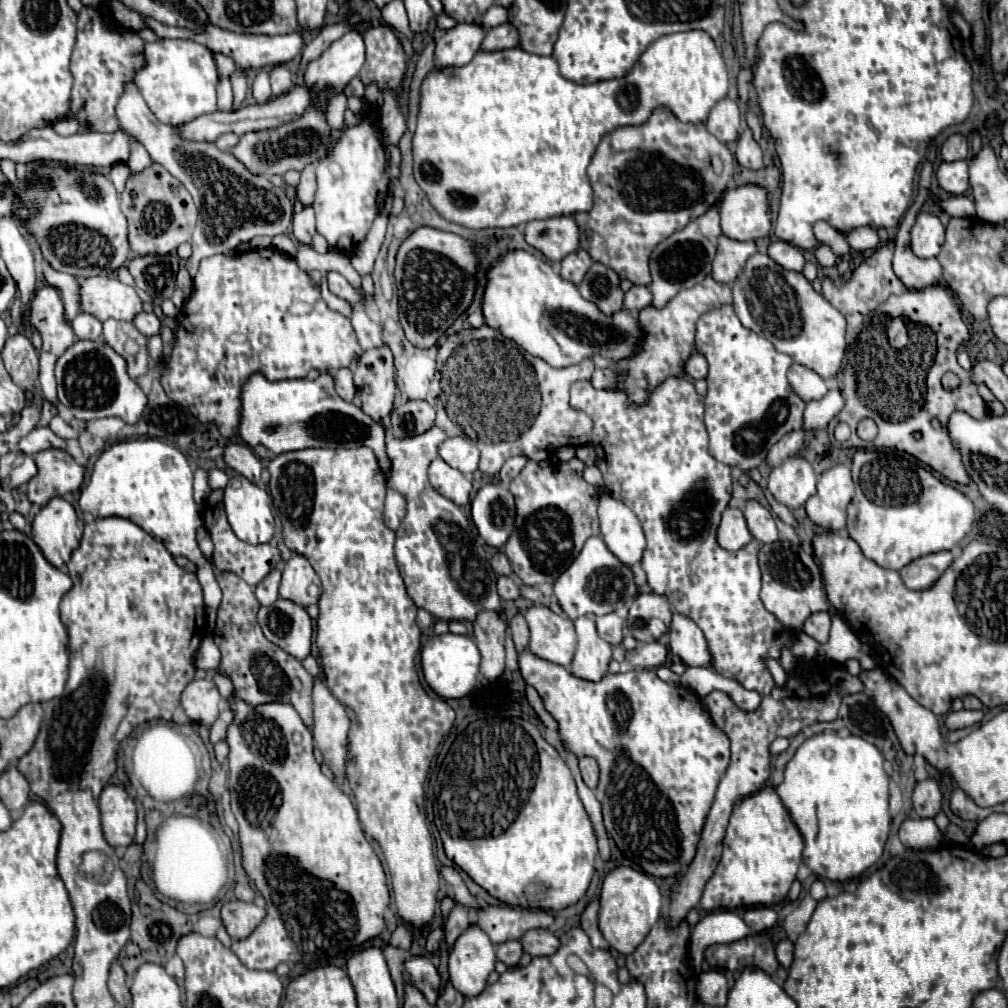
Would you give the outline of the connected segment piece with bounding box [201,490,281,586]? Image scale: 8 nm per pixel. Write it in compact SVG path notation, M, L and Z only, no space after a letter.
M211 490L203 510L203 524L205 528L209 530L211 534L211 540L213 540L213 566L217 572L235 572L237 576L241 576L249 586L257 586L281 560L281 552L277 546L271 546L271 544L245 544L241 542L235 532L231 530L229 522L227 522L227 516L225 516L225 510L223 510L223 490Z

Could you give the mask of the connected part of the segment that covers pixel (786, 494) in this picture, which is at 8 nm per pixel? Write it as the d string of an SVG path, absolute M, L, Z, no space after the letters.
M789 456L771 470L767 480L767 490L775 496L777 502L787 508L799 508L807 502L809 496L815 494L817 474L811 464L801 456Z

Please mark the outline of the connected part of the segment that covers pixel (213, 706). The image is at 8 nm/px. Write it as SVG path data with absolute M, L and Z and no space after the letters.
M201 678L187 684L187 688L181 694L181 706L189 720L203 726L211 726L217 720L223 704L213 680Z

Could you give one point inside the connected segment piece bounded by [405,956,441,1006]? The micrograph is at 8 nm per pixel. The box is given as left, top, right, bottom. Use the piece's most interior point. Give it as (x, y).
(421, 971)

